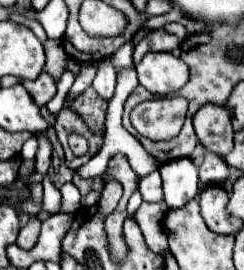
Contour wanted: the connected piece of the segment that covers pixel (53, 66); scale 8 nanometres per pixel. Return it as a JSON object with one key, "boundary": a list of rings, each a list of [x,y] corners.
{"boundary":[[[47,39],[43,43],[45,47],[45,55],[47,55],[47,73],[51,73],[55,77],[55,81],[59,81],[59,77],[63,75],[63,67],[65,67],[65,49],[63,49],[63,43],[61,41],[53,41],[53,39]]]}

